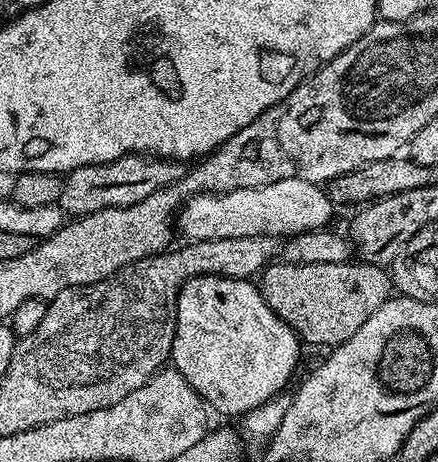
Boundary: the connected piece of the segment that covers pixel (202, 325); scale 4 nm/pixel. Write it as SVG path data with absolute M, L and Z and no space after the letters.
M205 274L202 278L192 278L179 292L177 317L173 324L171 366L216 413L218 410L221 414L244 416L259 408L259 404L267 404L267 400L282 393L297 370L301 349L303 343L297 333L279 316L275 316L260 289L250 279Z

